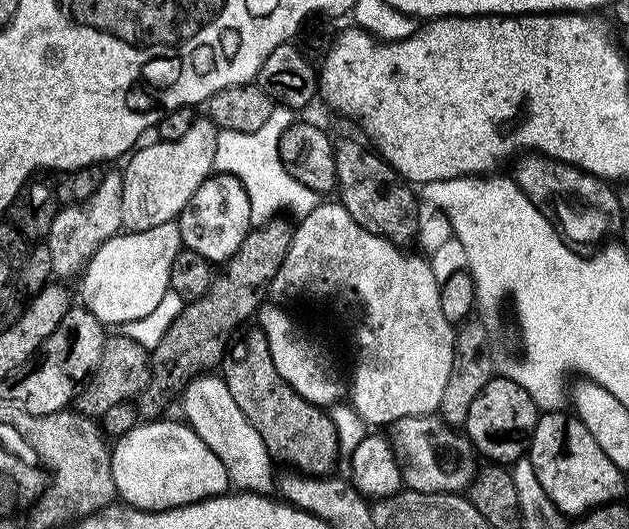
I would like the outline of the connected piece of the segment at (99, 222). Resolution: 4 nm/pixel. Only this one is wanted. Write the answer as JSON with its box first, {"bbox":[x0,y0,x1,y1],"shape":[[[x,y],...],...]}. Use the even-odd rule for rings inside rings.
{"bbox":[45,171,124,277],"shape":[[[106,171],[97,190],[85,202],[60,207],[53,218],[45,243],[51,251],[52,270],[56,277],[75,277],[86,267],[87,261],[99,246],[122,229],[122,199],[124,180],[120,171]]]}

